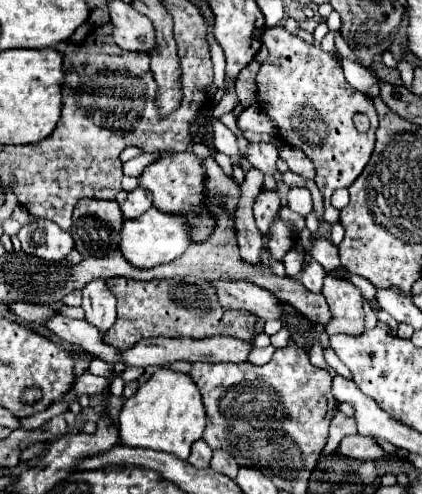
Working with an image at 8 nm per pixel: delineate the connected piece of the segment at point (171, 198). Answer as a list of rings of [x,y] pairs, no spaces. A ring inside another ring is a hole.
[[[173,152],[161,156],[143,170],[139,186],[153,194],[153,206],[157,210],[165,214],[185,214],[185,220],[191,224],[191,234],[197,234],[197,242],[205,242],[215,230],[213,218],[205,214],[205,170],[193,152]]]

